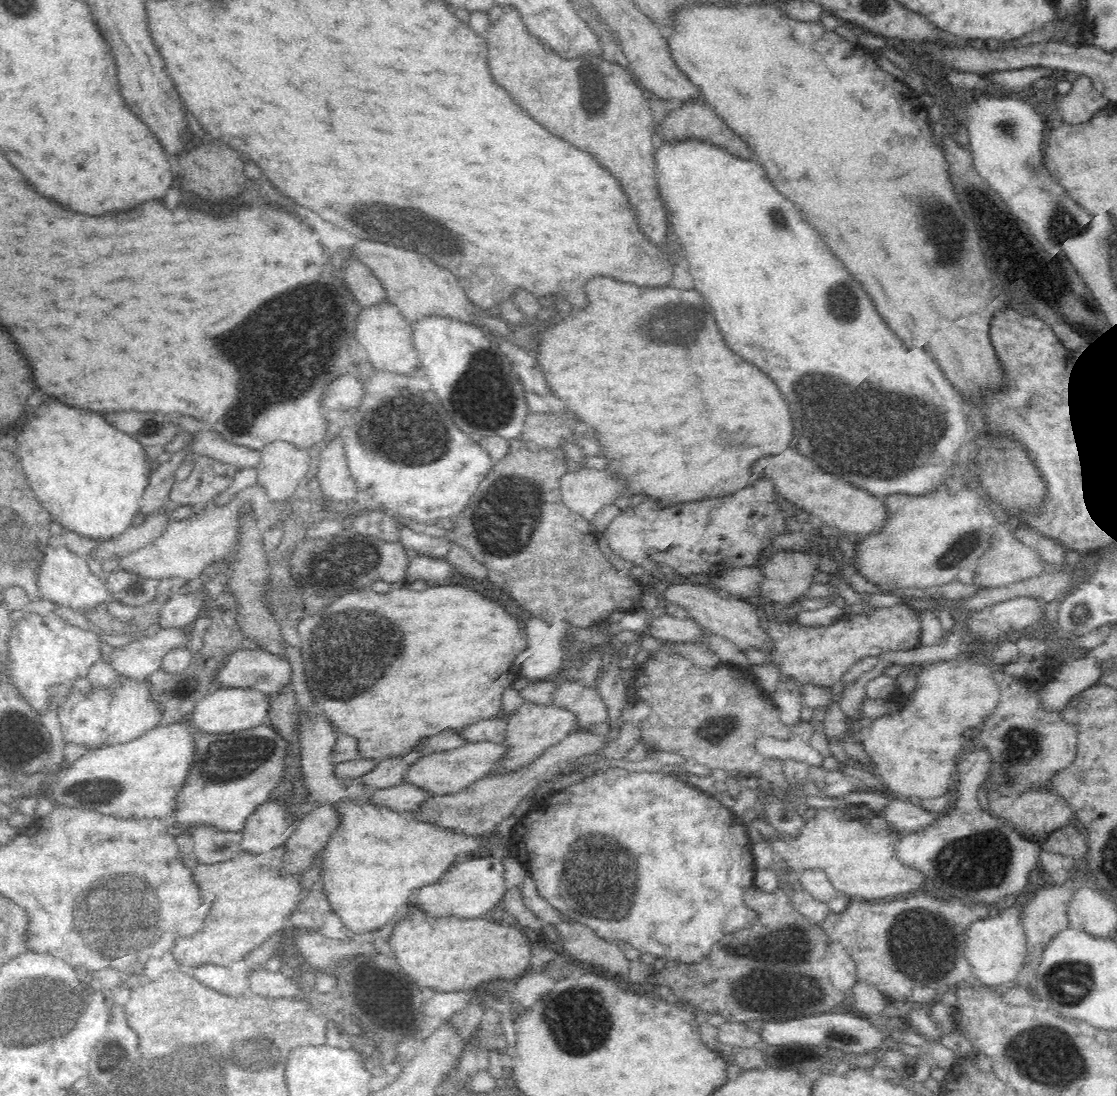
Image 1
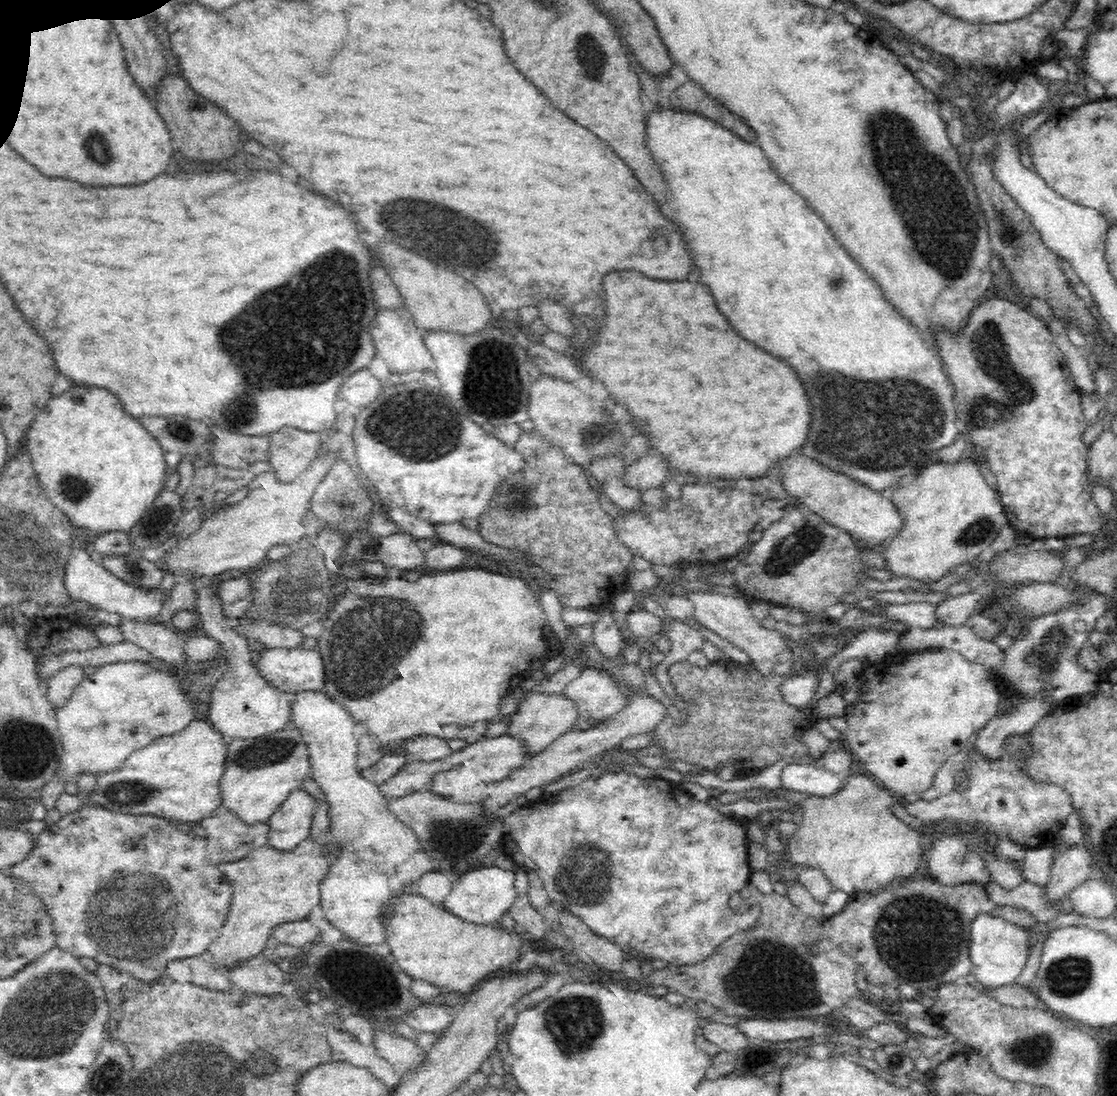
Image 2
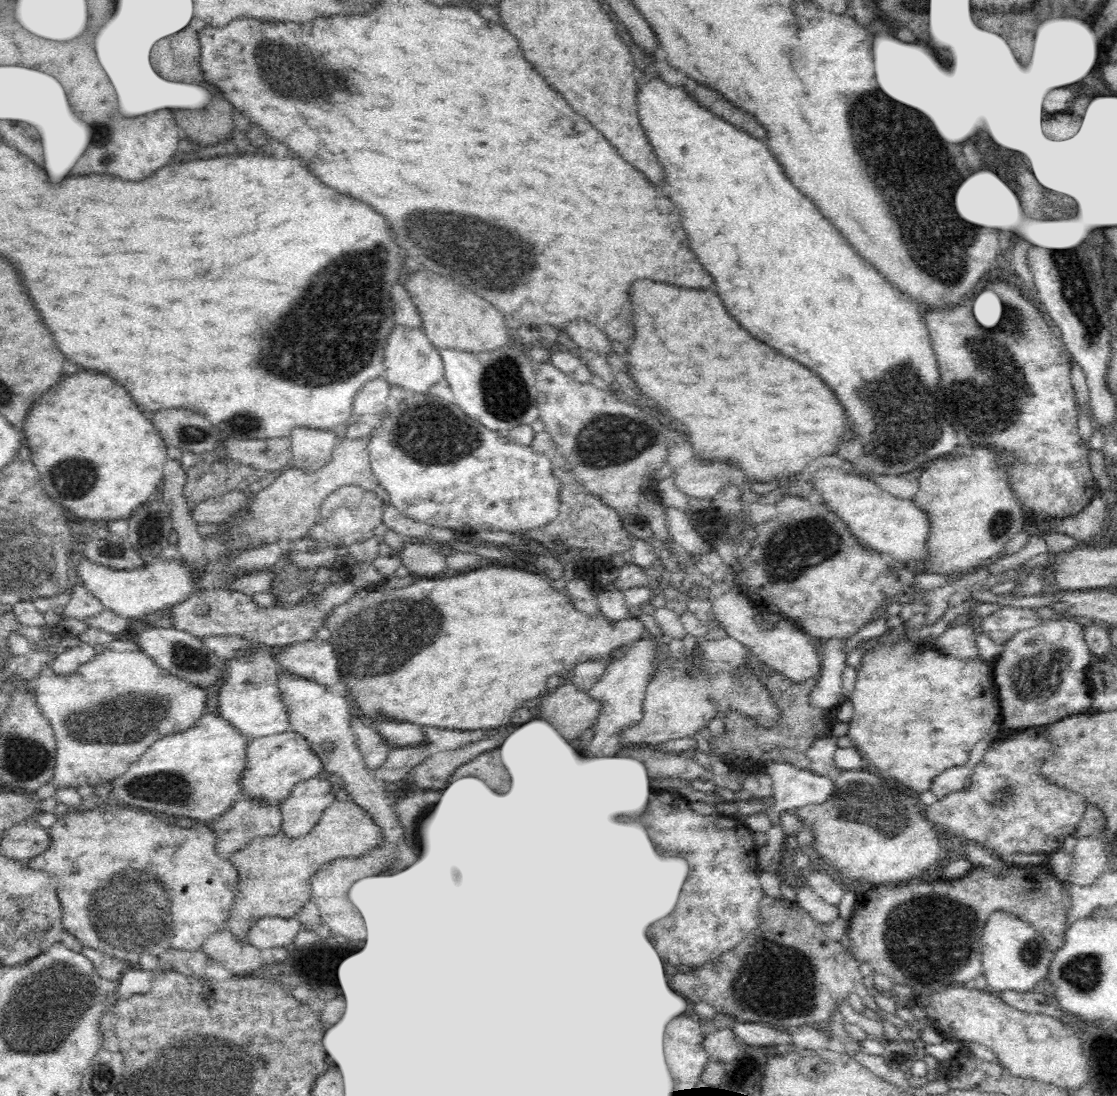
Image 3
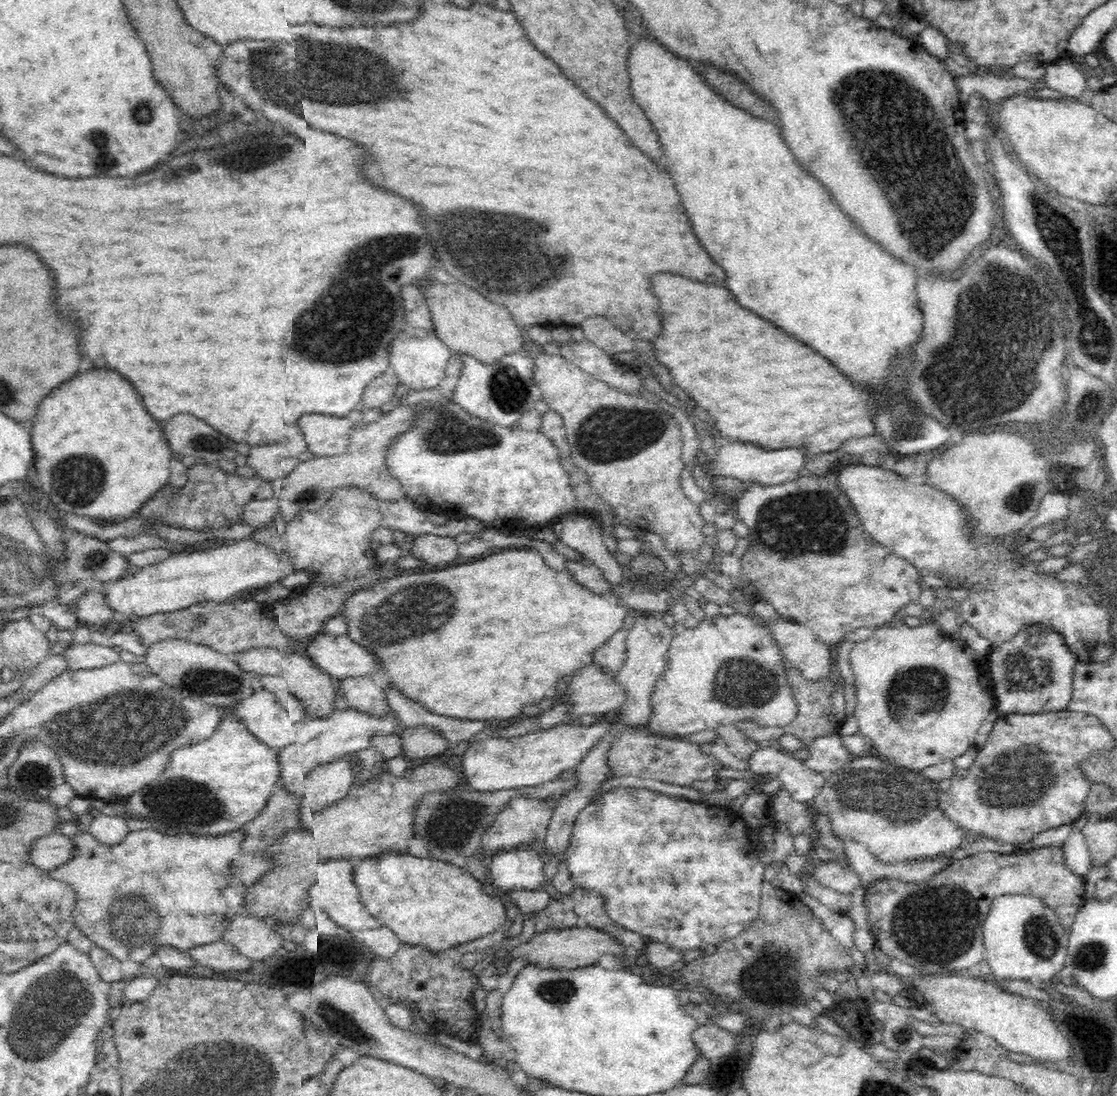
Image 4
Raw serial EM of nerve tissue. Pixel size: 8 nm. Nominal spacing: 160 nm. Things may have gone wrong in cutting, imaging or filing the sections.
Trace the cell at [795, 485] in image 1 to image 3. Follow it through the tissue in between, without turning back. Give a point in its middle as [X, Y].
[885, 523]

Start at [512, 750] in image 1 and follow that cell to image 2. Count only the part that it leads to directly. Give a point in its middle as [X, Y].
[542, 719]

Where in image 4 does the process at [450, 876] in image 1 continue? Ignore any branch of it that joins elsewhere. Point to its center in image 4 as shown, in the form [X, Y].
[516, 869]

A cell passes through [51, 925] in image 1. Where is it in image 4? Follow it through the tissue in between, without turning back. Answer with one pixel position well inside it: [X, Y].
[154, 891]

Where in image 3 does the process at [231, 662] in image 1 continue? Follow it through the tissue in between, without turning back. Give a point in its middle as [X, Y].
[316, 660]

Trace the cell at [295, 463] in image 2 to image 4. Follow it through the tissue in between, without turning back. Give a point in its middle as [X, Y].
[326, 435]

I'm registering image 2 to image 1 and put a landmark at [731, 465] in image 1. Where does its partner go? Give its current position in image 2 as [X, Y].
[732, 456]

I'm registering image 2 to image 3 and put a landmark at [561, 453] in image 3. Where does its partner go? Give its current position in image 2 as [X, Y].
[557, 448]

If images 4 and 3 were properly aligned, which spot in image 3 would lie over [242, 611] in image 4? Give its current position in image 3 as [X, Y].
[242, 601]

